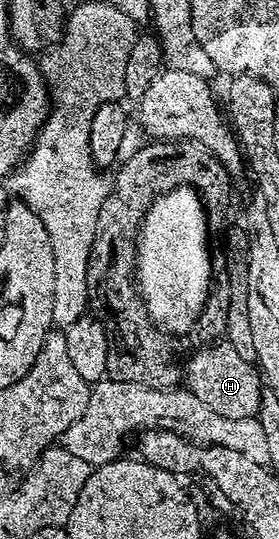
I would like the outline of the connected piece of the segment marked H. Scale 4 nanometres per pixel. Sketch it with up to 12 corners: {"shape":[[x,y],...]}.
{"shape":[[227,342],[183,367],[186,389],[226,420],[256,418],[262,375]]}

